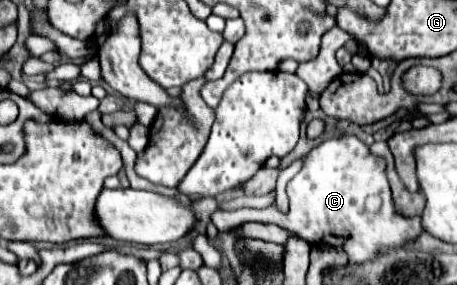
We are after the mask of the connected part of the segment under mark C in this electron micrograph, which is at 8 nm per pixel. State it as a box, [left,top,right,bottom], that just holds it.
[211,135,423,263]

